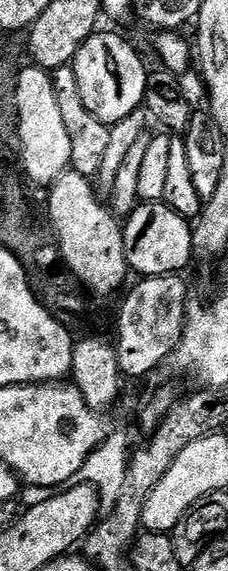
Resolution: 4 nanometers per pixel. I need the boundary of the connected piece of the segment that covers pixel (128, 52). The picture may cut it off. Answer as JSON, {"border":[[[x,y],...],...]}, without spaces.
{"border":[[[98,30],[78,49],[71,66],[79,81],[83,105],[87,105],[87,109],[100,123],[112,125],[123,121],[123,117],[144,104],[149,75],[145,71],[144,61],[123,36],[113,31]]]}

